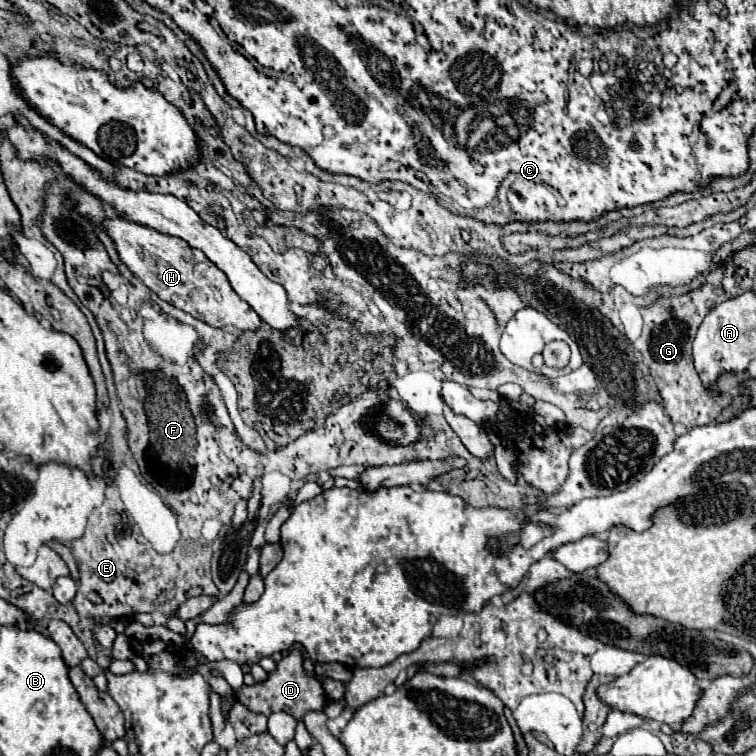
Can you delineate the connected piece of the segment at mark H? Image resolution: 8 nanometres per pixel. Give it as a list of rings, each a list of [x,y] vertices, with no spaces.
[[[122,217],[104,219],[102,225],[108,237],[114,241],[122,263],[126,263],[126,267],[138,275],[144,285],[152,289],[160,299],[212,327],[234,327],[238,331],[260,327],[260,317],[236,295],[224,271],[220,271],[202,251],[188,247],[184,239],[164,235],[152,227],[126,221]]]

